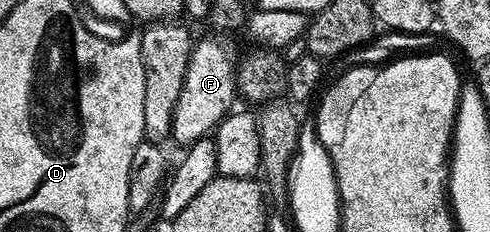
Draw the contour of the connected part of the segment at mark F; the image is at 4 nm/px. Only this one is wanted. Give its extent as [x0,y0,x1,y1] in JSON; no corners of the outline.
[171,36,237,147]

